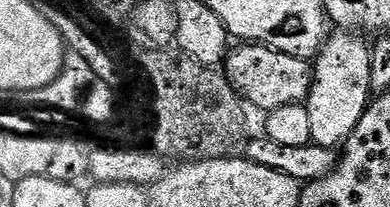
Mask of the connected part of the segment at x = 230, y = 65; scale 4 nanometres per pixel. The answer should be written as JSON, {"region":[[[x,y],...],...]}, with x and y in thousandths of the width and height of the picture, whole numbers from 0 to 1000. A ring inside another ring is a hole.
{"region":[[[618,208],[610,222],[610,237],[585,242],[572,300],[572,348],[587,377],[590,415],[621,473],[628,464],[654,522],[687,536],[738,507],[769,507],[792,464],[792,430],[803,411],[803,314],[792,295],[682,217]]]}

